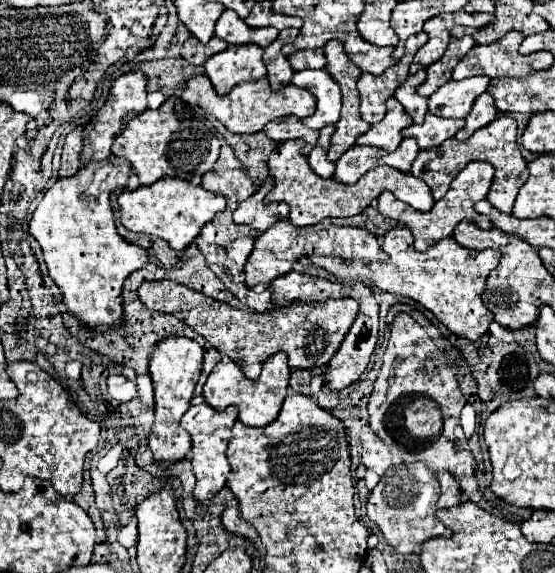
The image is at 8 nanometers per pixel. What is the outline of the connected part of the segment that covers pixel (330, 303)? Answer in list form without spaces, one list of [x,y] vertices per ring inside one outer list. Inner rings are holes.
[[[174,281],[142,283],[138,295],[148,309],[170,313],[196,329],[214,349],[232,359],[248,379],[258,379],[264,361],[278,351],[288,355],[288,365],[292,369],[324,367],[338,351],[338,345],[342,345],[358,315],[358,303],[354,299],[328,299],[312,305],[294,301],[290,307],[276,307],[268,313],[250,313],[204,297],[204,293]]]

